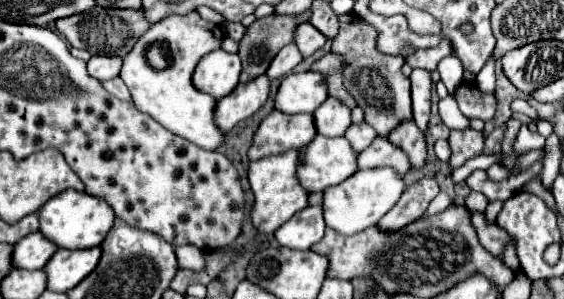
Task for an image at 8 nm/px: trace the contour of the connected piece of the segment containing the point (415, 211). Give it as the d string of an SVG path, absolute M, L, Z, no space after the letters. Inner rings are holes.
M424 177L424 179L416 181L414 185L410 185L402 193L398 205L394 205L388 211L388 215L380 219L378 227L382 227L382 229L402 229L402 227L406 227L408 223L412 223L412 221L416 221L418 217L424 215L430 201L438 193L440 193L440 187L434 179Z

